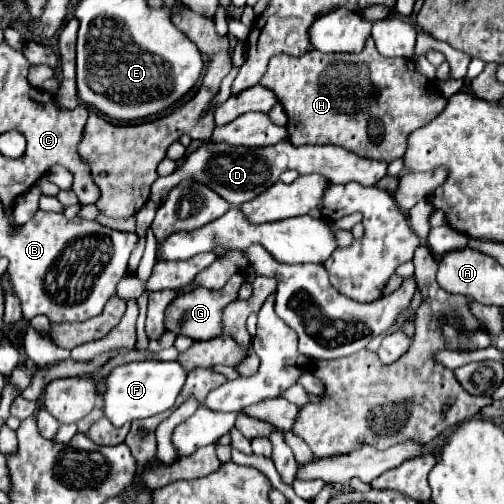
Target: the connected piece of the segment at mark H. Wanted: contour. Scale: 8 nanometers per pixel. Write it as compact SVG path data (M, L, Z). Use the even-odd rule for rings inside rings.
M367 38L367 44L359 54L323 54L311 50L299 58L283 54L273 56L261 84L271 88L285 108L287 134L295 146L337 144L357 156L383 160L387 164L405 154L407 138L413 130L429 124L447 106L447 98L439 92L435 82L417 72L413 60L381 56L371 38Z

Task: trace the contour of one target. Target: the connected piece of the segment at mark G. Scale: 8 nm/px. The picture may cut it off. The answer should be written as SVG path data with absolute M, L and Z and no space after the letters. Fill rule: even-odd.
M235 274L233 278L227 280L227 284L221 290L207 290L207 288L195 288L189 294L179 294L171 306L167 306L165 312L165 328L175 334L185 334L193 340L205 340L213 338L217 334L223 334L221 326L221 312L223 308L237 298L237 290L243 284L243 274Z

